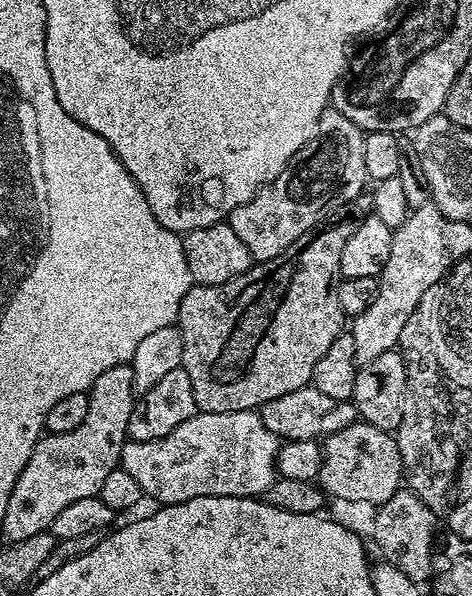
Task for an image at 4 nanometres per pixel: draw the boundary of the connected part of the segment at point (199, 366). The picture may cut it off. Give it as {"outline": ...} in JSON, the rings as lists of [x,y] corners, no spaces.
{"outline":[[[363,192],[355,201],[349,203],[347,208],[334,213],[326,218],[325,221],[320,222],[315,228],[303,232],[303,236],[299,236],[299,240],[295,240],[295,244],[291,244],[291,248],[279,252],[279,256],[250,266],[247,272],[227,280],[227,284],[219,284],[218,286],[199,286],[194,284],[190,286],[187,296],[183,296],[183,304],[179,304],[175,325],[183,336],[183,360],[181,361],[181,366],[187,372],[187,376],[191,376],[191,388],[195,388],[195,404],[200,413],[218,414],[219,412],[257,410],[271,400],[279,400],[279,396],[287,396],[287,392],[295,392],[299,388],[312,383],[315,364],[319,364],[319,359],[323,357],[323,352],[327,352],[327,348],[331,348],[331,344],[343,332],[344,326],[341,325],[344,322],[346,325],[347,322],[347,316],[339,308],[339,296],[337,295],[337,284],[341,272],[339,259],[343,257],[343,247],[347,245],[347,239],[354,234],[355,228],[359,228],[359,224],[363,224],[366,216],[372,213],[374,213],[373,199],[368,193]]]}

